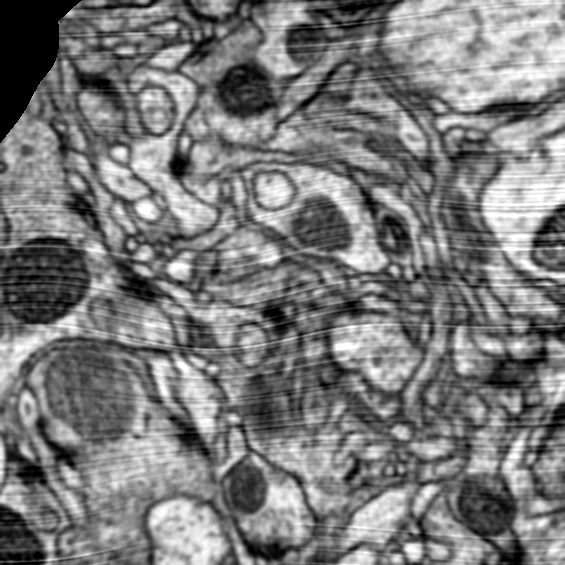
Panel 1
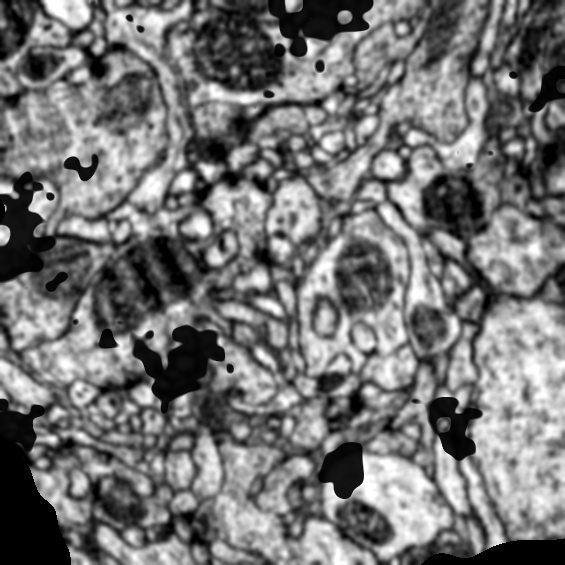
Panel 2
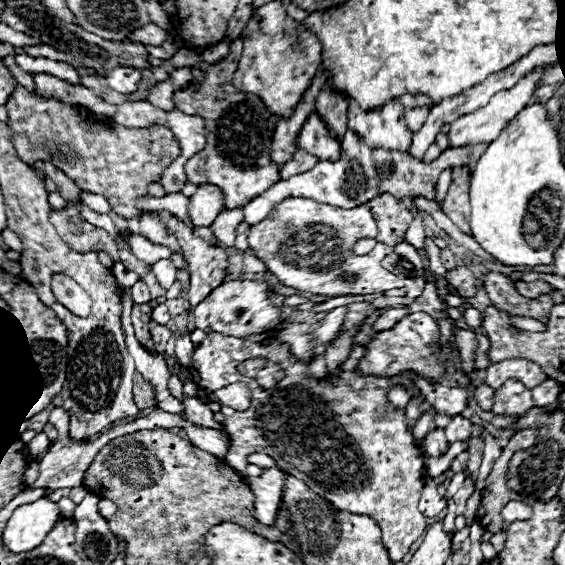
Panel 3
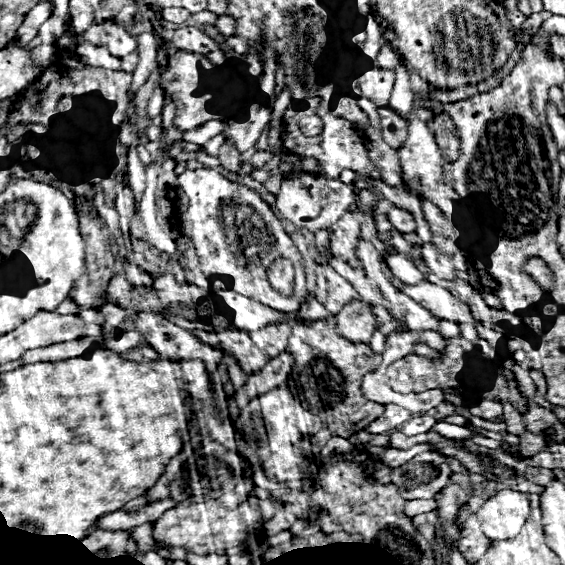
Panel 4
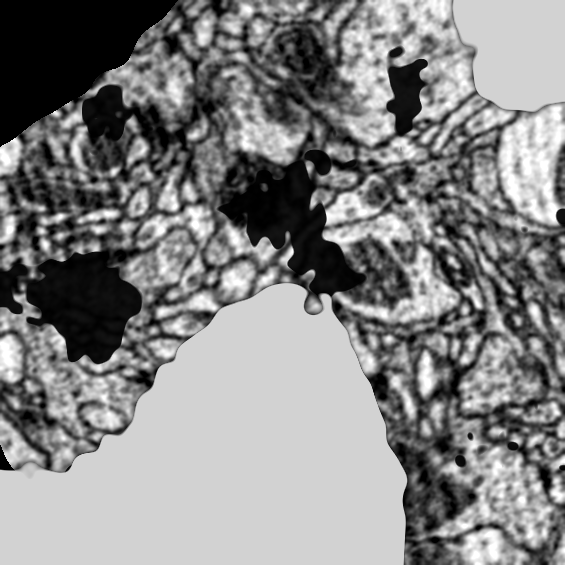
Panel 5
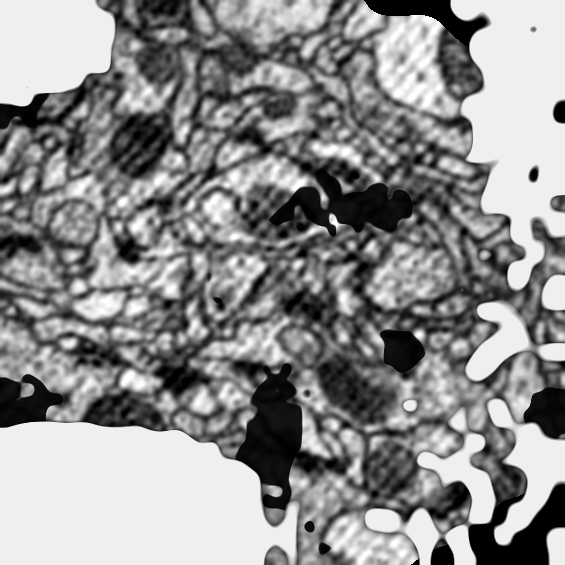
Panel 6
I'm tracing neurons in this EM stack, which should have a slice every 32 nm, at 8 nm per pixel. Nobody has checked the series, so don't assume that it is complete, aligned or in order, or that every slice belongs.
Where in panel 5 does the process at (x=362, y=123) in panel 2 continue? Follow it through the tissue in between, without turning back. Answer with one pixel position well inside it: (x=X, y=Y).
(x=185, y=327)

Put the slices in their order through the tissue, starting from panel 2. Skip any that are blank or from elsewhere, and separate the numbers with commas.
2, 3, 5, 4, 6, 1

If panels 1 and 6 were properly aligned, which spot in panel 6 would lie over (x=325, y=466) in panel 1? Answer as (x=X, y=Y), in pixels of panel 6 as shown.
(x=448, y=388)

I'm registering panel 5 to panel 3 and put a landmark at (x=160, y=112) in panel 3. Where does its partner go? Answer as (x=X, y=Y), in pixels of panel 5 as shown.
(x=172, y=214)

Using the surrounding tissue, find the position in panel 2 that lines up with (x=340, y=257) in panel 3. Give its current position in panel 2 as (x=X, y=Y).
(x=350, y=310)

